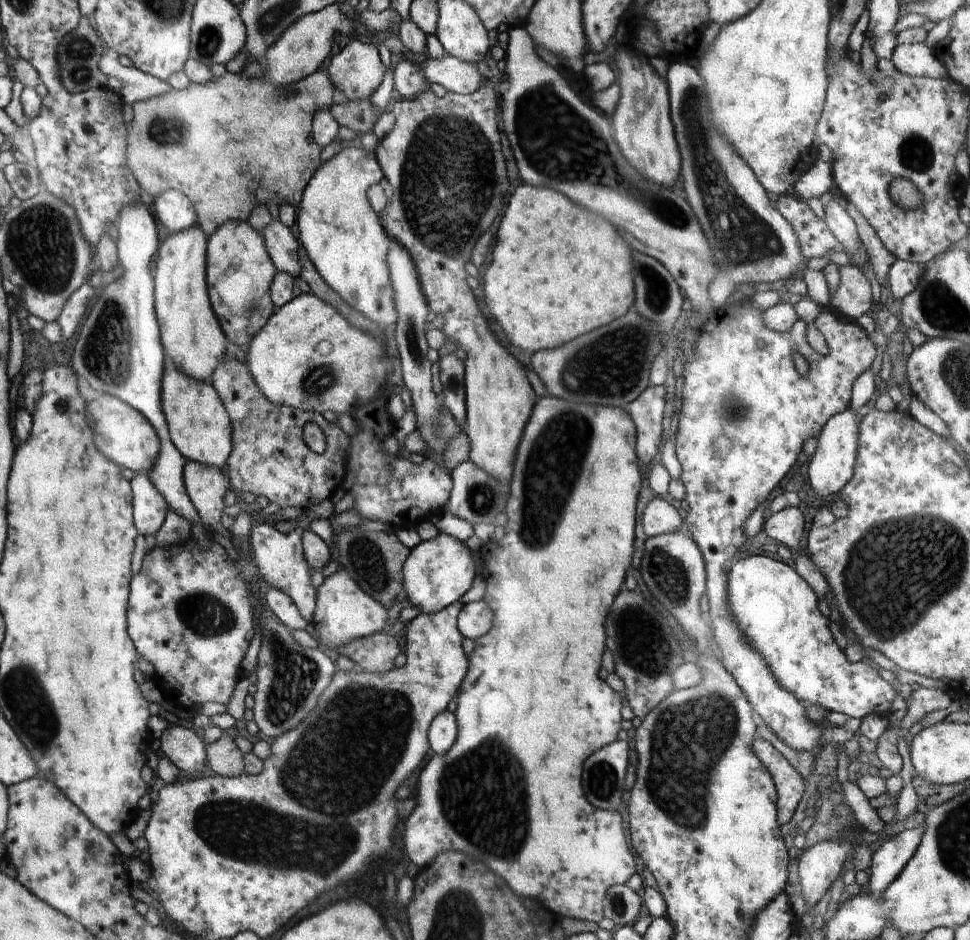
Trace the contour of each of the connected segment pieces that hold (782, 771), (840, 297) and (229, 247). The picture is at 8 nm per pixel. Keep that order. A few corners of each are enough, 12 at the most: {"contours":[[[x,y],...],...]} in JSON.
{"contours":[[[772,744],[752,751],[777,791],[778,825],[788,824],[805,792],[804,778]],[[840,267],[840,284],[829,302],[846,317],[877,306],[863,270]],[[248,221],[207,238],[205,280],[242,348],[276,307],[277,270]]]}

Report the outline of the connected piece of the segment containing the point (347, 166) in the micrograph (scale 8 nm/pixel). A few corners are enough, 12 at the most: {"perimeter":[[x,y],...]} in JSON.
{"perimeter":[[375,152],[318,168],[298,241],[350,308],[396,323]]}

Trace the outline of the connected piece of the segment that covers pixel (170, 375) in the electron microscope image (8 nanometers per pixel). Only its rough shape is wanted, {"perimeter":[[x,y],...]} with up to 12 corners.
{"perimeter":[[167,363],[162,409],[187,461],[226,474],[232,428],[210,380]]}

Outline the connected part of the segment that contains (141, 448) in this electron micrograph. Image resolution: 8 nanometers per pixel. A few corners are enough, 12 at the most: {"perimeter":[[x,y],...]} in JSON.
{"perimeter":[[116,396],[88,404],[98,450],[118,467],[149,473],[160,440]]}

